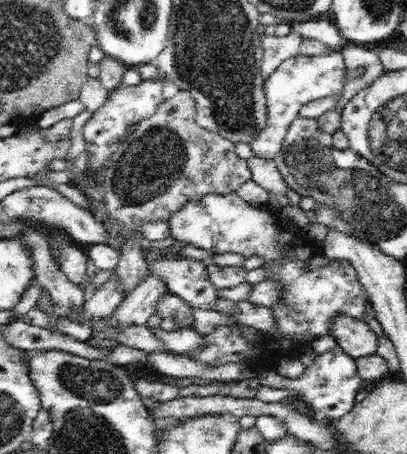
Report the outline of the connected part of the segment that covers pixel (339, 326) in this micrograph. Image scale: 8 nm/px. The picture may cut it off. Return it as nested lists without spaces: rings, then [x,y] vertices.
[[[336,313],[328,319],[326,334],[356,358],[376,352],[376,333],[361,317]]]

